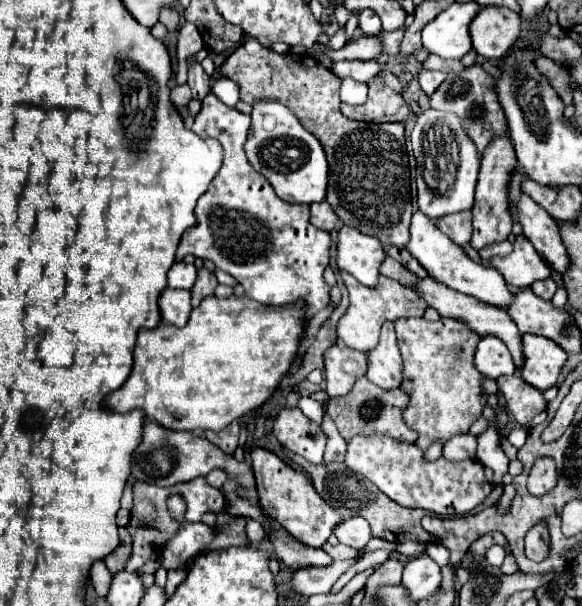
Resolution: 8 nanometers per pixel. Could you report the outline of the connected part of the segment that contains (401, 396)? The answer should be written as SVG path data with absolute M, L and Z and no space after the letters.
M361 377L345 397L331 397L327 403L327 413L337 425L341 437L351 441L353 435L373 435L381 433L383 437L393 437L395 441L415 443L417 433L413 433L401 419L401 409L407 405L407 395L401 389L381 389L373 385L367 377Z

